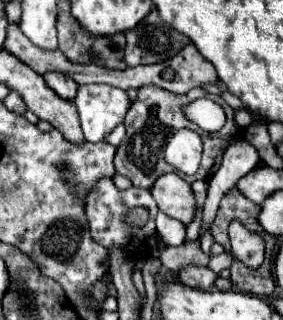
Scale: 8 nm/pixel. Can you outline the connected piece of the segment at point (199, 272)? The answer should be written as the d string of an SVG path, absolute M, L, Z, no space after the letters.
M188 265L178 273L178 281L182 285L192 289L202 289L202 291L210 291L214 287L216 277L218 275L208 267L196 267L196 265Z

